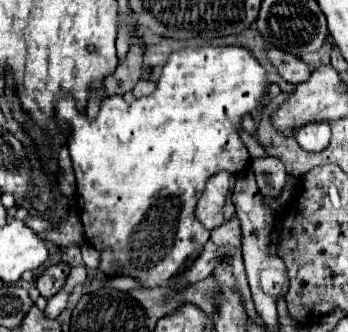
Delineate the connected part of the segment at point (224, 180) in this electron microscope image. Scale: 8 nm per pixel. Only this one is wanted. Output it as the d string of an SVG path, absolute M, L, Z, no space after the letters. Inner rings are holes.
M219 172L209 178L195 208L197 220L201 220L207 230L221 226L235 214L235 206L231 202L233 184L235 176L229 172Z

